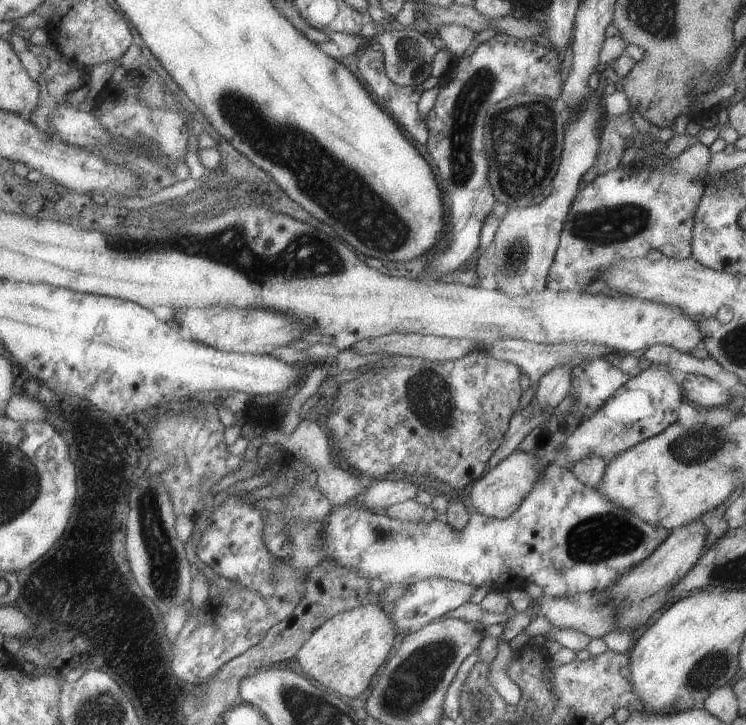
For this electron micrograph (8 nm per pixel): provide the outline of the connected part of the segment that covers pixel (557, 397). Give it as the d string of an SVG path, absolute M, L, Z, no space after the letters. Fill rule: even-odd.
M556 367L541 379L535 392L535 400L544 413L552 413L569 396L572 367Z

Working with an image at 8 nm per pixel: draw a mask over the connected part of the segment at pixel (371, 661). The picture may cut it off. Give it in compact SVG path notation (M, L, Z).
M370 605L346 611L331 618L299 652L298 659L303 666L304 674L319 680L330 690L346 696L358 698L370 690L372 676L386 662L394 646L393 620L388 617L379 605Z

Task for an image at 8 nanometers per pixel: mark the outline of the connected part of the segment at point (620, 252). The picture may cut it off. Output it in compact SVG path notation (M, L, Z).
M696 143L676 158L656 155L655 159L636 160L626 166L599 174L585 188L578 191L572 201L564 228L561 232L554 264L548 273L546 288L556 291L585 292L609 297L621 297L618 289L607 285L602 279L603 269L623 260L644 258L650 250L660 250L664 257L687 259L692 252L694 215L705 191L707 171L710 164L709 146Z

